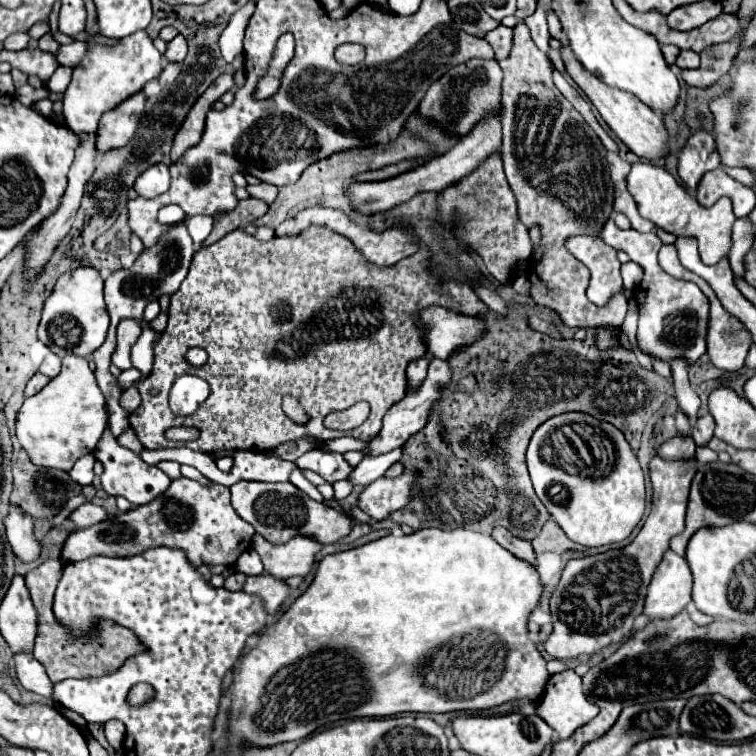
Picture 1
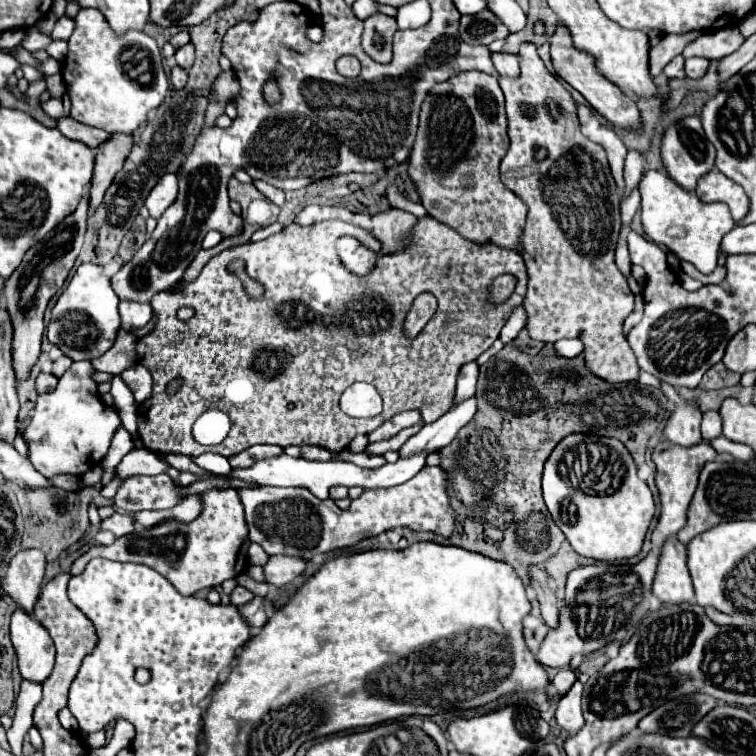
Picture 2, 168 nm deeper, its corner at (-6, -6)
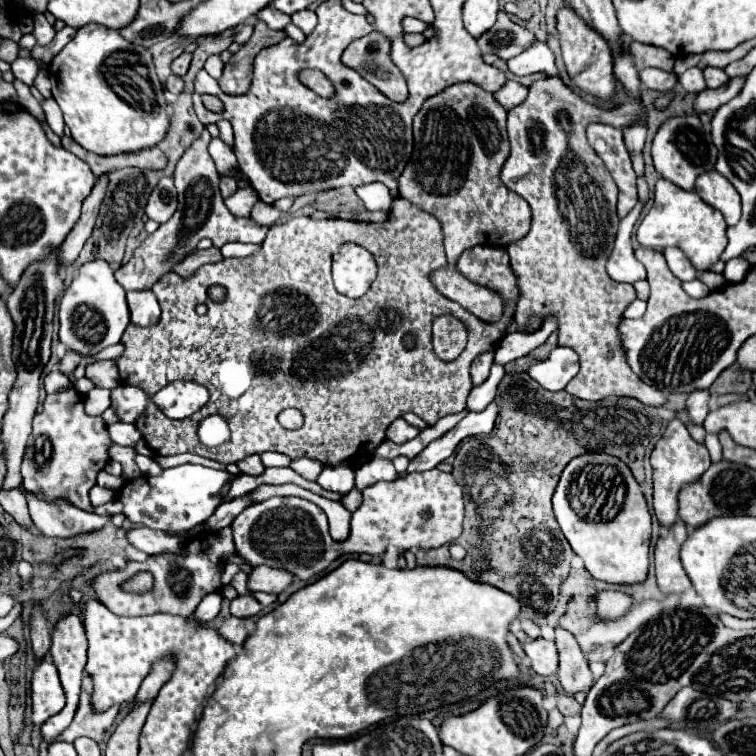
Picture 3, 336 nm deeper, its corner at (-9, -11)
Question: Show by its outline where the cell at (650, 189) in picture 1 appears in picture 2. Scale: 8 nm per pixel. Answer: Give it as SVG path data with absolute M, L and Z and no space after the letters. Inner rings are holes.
M658 170L644 172L638 184L642 196L642 226L644 232L656 242L664 244L672 252L676 252L682 260L692 262L702 274L712 274L716 268L718 246L736 224L730 218L728 206L722 204L704 204L696 198L696 194L678 186L672 178Z

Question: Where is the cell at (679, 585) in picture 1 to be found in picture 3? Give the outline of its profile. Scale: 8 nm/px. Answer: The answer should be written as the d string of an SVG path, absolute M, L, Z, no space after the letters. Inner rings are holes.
M677 519L663 535L657 539L655 545L655 575L659 589L663 593L683 593L691 587L691 581L679 561L681 543L687 537L687 525Z

